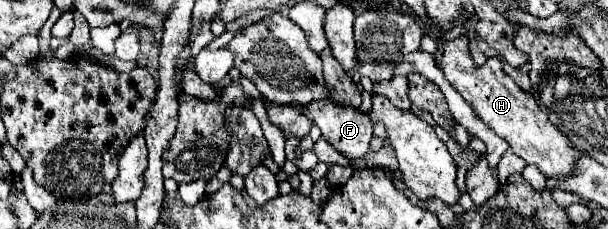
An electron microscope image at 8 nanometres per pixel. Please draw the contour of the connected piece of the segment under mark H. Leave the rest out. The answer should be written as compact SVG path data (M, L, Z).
M459 36L455 40L443 40L441 58L437 68L445 74L451 86L467 100L467 104L477 110L477 114L485 120L489 128L495 130L497 136L505 138L511 150L523 158L527 164L535 164L547 178L569 176L577 154L569 146L569 138L563 136L547 118L547 114L539 108L533 94L523 92L511 76L503 72L501 58L489 58L483 66L477 66L469 52L469 38Z

